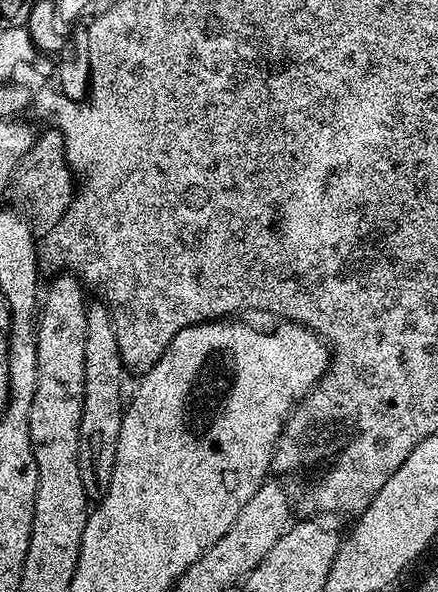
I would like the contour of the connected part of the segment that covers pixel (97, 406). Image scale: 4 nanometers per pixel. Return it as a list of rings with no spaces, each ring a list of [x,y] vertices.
[[[99,300],[87,305],[84,368],[84,410],[80,418],[78,465],[87,501],[97,502],[104,499],[108,494],[108,486],[112,486],[112,470],[116,466],[116,446],[120,442],[124,411],[122,388],[126,375],[114,320],[106,305]]]

